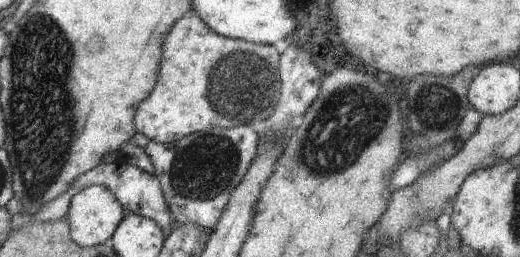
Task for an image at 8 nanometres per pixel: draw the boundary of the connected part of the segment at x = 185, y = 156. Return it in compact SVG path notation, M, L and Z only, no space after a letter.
M249 125L227 129L212 128L191 134L174 144L150 141L145 152L153 164L157 178L174 223L179 226L197 224L212 232L229 202L231 192L247 174L258 154L259 136Z

